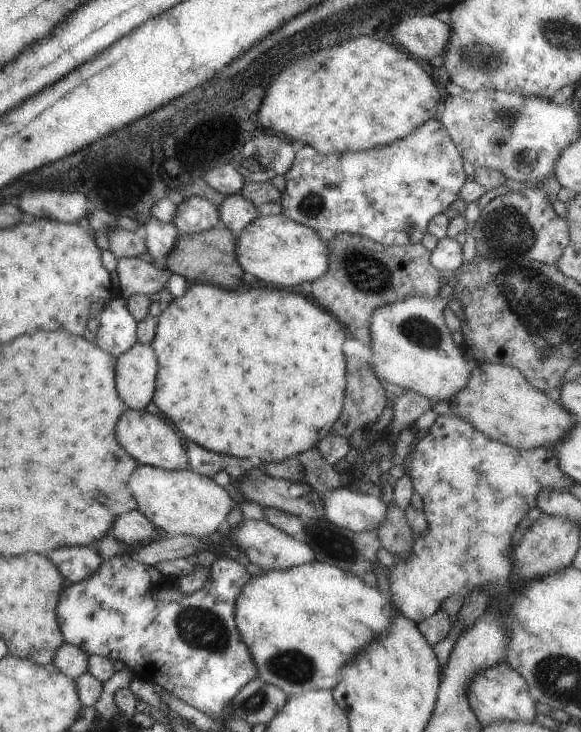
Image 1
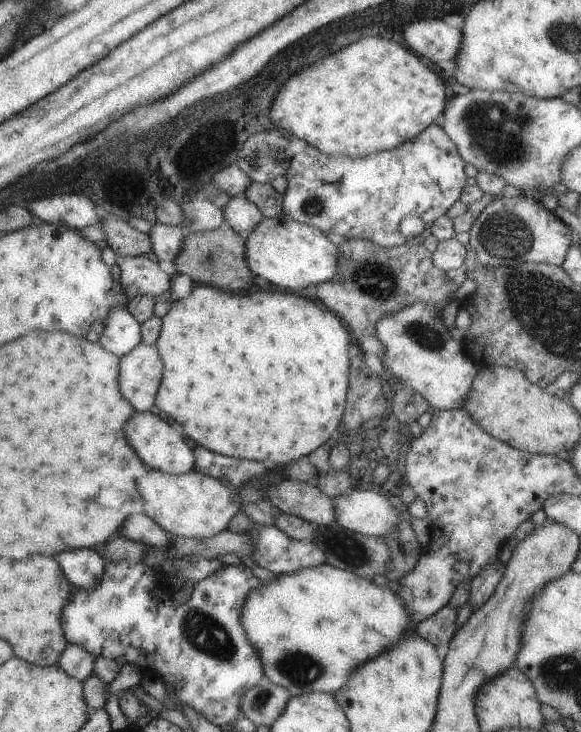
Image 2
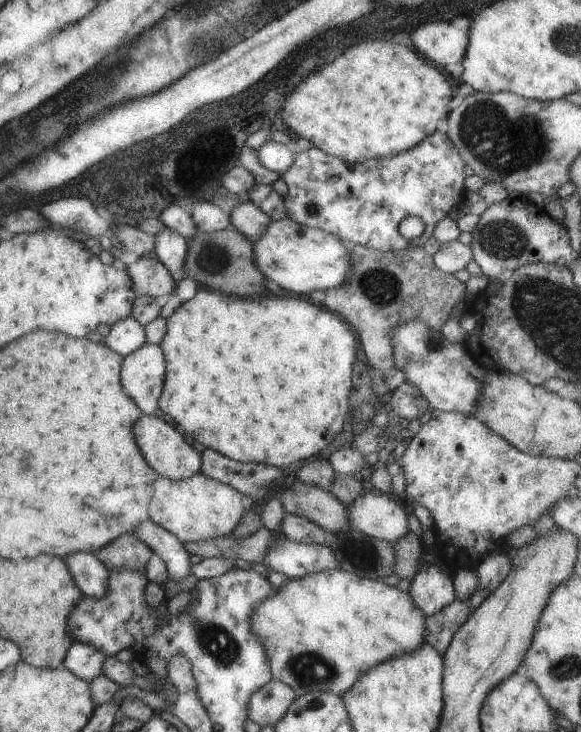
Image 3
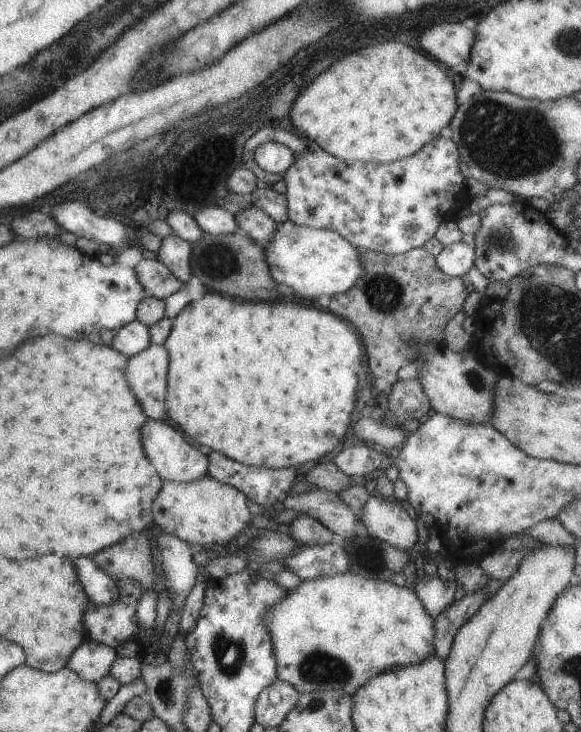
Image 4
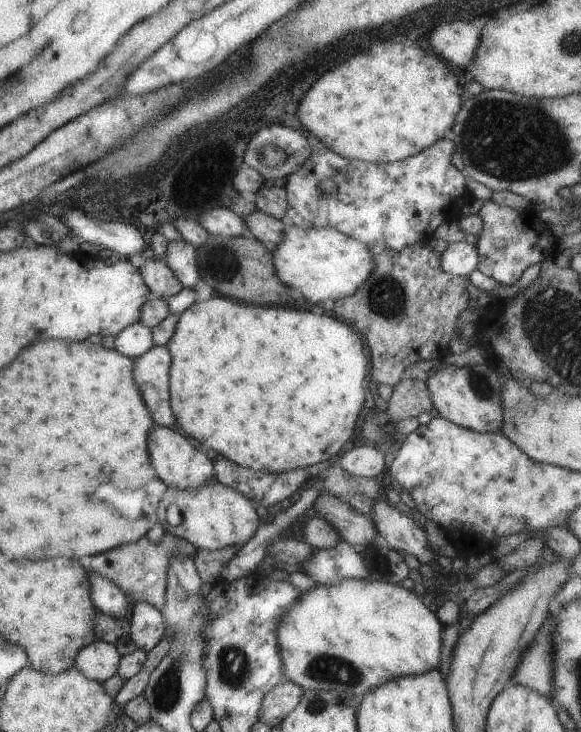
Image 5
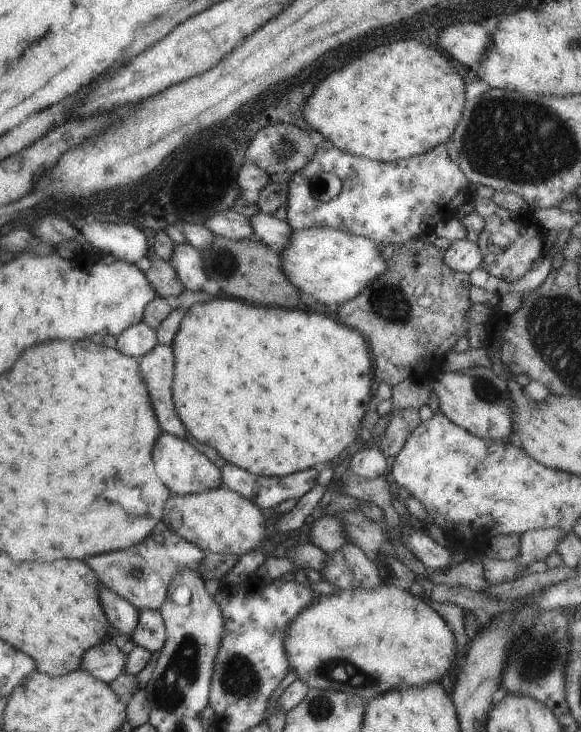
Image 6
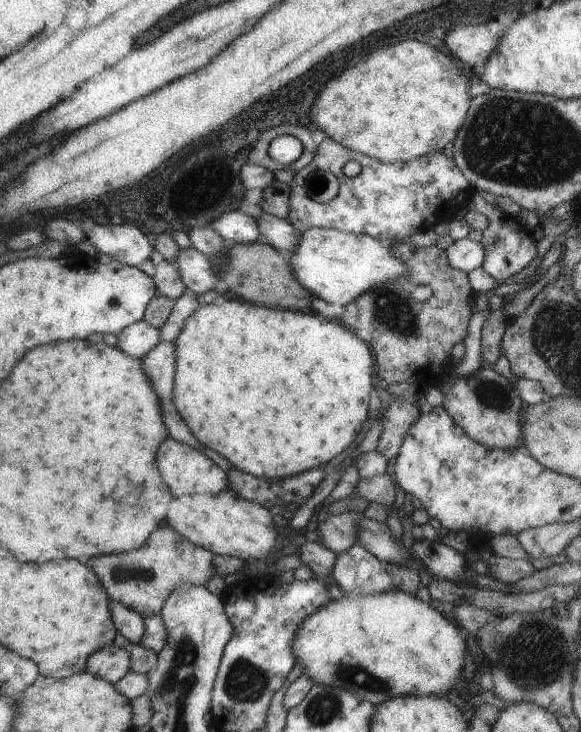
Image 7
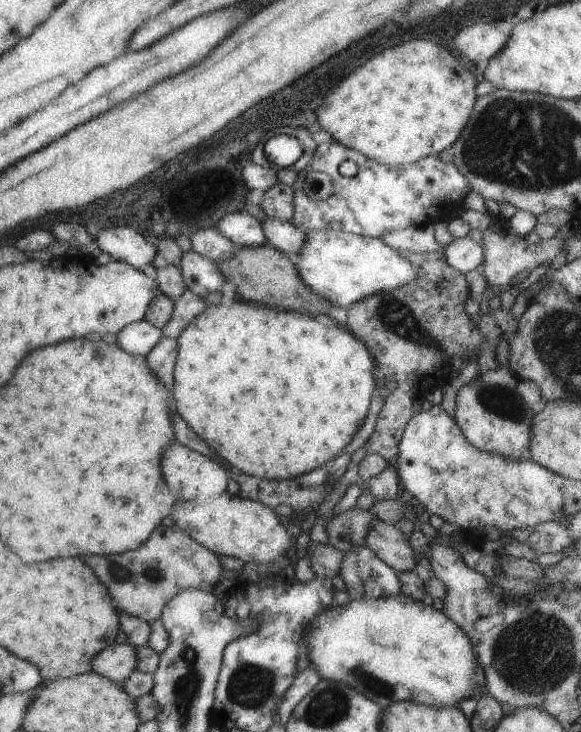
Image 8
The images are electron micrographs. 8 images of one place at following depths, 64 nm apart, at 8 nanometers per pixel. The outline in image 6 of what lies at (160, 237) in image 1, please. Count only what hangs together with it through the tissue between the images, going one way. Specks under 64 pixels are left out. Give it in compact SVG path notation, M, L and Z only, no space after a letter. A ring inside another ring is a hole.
M174 244L171 250L169 264L175 270L177 278L181 281L184 288L191 292L197 292L201 285L208 279L203 272L203 262L201 254L196 248L185 244Z

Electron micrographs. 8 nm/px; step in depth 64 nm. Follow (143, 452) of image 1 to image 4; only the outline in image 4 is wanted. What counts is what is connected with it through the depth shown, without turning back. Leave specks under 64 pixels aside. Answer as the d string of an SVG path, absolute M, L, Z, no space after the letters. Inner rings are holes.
M147 418L141 430L143 450L157 471L162 482L193 482L201 476L207 475L207 457L199 451L199 447L187 439L187 436L167 420L153 420Z

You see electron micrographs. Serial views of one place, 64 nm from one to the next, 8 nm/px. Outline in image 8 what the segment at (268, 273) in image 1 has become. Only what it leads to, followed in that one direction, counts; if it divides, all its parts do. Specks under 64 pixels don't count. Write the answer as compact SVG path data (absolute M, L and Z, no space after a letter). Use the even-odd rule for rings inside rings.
M335 230L309 232L306 234L305 243L298 255L299 261L295 268L303 284L325 298L331 305L345 310L370 295L391 291L402 285L409 285L418 276L417 268L407 261L399 251L386 246L379 237L355 235Z

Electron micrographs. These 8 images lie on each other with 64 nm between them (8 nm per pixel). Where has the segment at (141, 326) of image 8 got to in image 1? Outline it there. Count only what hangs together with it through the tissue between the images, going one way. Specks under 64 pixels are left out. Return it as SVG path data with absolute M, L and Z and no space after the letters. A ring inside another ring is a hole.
M121 296L111 298L97 319L94 343L99 350L117 357L136 343L137 322L127 312Z

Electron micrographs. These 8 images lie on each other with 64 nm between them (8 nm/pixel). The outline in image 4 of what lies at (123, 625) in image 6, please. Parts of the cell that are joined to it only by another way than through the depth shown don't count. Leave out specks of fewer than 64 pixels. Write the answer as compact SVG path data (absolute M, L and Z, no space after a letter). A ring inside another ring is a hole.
M92 556L75 560L75 568L81 580L83 592L95 606L107 606L117 600L119 592L117 592L115 581L93 564Z

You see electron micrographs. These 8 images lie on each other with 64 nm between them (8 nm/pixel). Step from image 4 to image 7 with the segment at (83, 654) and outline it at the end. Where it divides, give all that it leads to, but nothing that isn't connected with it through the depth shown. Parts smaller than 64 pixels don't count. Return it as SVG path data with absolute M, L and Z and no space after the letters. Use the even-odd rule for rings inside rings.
M110 646L91 652L85 660L85 671L103 678L105 682L115 683L129 671L129 652L123 648Z

